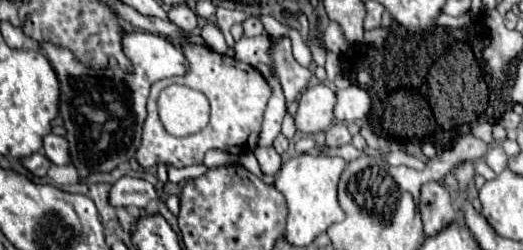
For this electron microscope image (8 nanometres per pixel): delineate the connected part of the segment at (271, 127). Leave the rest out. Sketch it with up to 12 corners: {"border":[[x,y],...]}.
{"border":[[273,75],[273,95],[269,99],[261,147],[269,147],[279,135],[287,111],[279,79]]}

